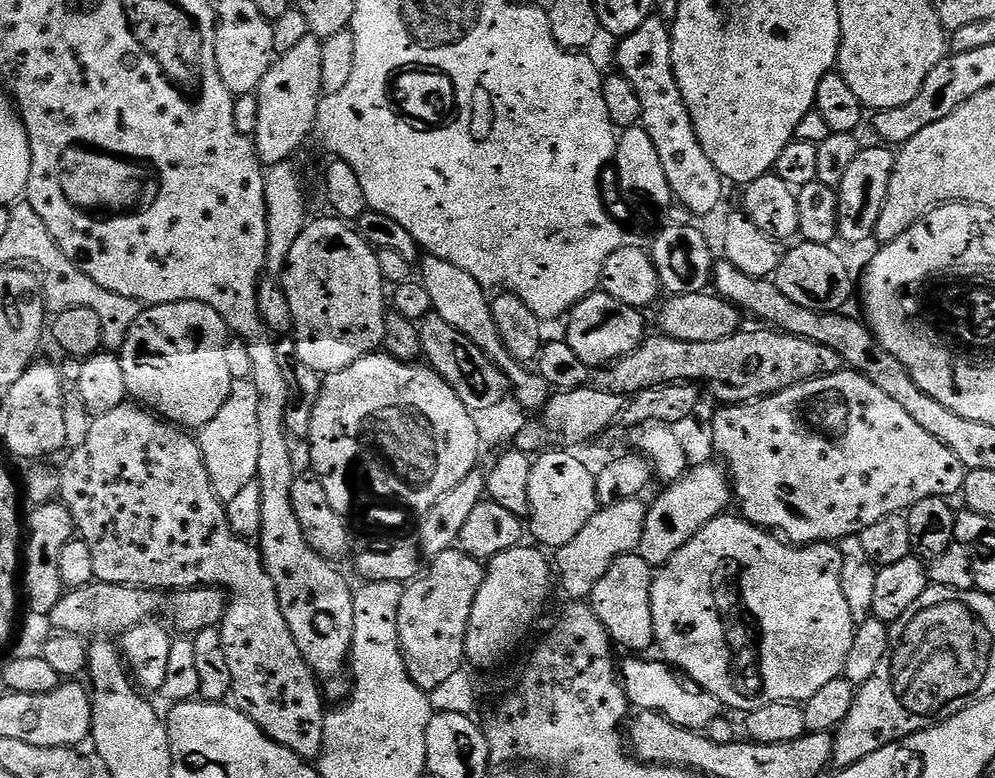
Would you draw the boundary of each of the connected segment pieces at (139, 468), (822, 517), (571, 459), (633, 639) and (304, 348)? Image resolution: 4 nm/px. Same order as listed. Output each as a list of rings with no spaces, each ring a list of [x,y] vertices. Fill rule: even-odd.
[[[125,402],[114,410],[93,419],[90,435],[82,446],[71,449],[64,460],[64,465],[58,468],[60,488],[58,493],[59,503],[64,504],[72,515],[72,522],[79,539],[84,540],[90,548],[91,561],[93,562],[93,574],[95,579],[102,584],[121,584],[131,588],[151,588],[153,590],[183,590],[186,588],[222,588],[228,597],[228,609],[224,611],[224,619],[220,621],[220,637],[222,638],[222,650],[226,650],[226,662],[230,666],[230,682],[232,683],[231,699],[235,707],[240,709],[250,722],[254,722],[274,742],[286,746],[286,750],[294,750],[294,754],[305,758],[319,757],[324,737],[324,718],[326,715],[325,697],[307,662],[302,658],[298,650],[298,642],[294,642],[294,634],[290,634],[290,626],[286,626],[286,618],[282,614],[282,606],[278,602],[278,594],[274,590],[274,582],[270,582],[270,574],[264,568],[264,562],[260,555],[259,547],[253,546],[249,541],[236,536],[232,532],[230,522],[226,518],[224,509],[225,501],[218,498],[214,486],[210,482],[210,474],[206,470],[204,455],[199,443],[192,440],[187,431],[177,428],[166,420],[154,415],[151,411],[132,402]]]
[[[841,370],[829,376],[815,376],[812,380],[795,384],[772,396],[766,396],[746,404],[720,406],[717,409],[716,417],[712,416],[710,420],[713,426],[710,443],[712,443],[713,450],[721,456],[719,459],[730,477],[735,503],[737,505],[740,503],[739,515],[758,528],[778,530],[779,535],[785,541],[796,546],[838,542],[847,536],[855,536],[862,530],[866,530],[866,526],[886,518],[886,514],[907,513],[909,508],[922,502],[922,498],[934,498],[935,496],[952,498],[955,492],[957,495],[963,489],[964,479],[969,471],[958,458],[958,454],[954,454],[954,450],[950,450],[942,442],[938,442],[938,438],[934,438],[934,434],[926,434],[926,430],[922,430],[922,426],[918,426],[918,422],[914,422],[914,418],[910,418],[910,414],[906,414],[906,410],[902,410],[902,406],[898,406],[898,402],[894,402],[894,398],[882,394],[882,390],[878,390],[878,386],[874,386],[874,382],[870,382],[865,376],[860,376],[851,370]]]
[[[544,450],[532,460],[526,528],[537,540],[533,541],[544,550],[561,548],[578,538],[582,526],[586,526],[598,511],[593,469],[588,469],[578,457],[564,451],[568,450]]]
[[[639,554],[619,556],[598,578],[590,597],[590,607],[617,645],[629,648],[629,653],[644,654],[654,644],[654,622],[652,621],[653,565],[647,564]]]
[[[339,218],[331,219],[313,219],[305,223],[282,273],[286,298],[290,298],[292,332],[298,358],[302,358],[310,370],[321,374],[346,370],[346,366],[358,362],[363,356],[373,355],[384,342],[386,315],[386,281],[378,266],[377,249],[367,244],[351,223]]]

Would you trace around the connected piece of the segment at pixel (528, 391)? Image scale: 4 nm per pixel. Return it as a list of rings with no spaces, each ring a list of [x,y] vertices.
[[[425,255],[419,261],[418,279],[426,286],[426,290],[430,294],[432,311],[437,312],[446,322],[450,322],[450,326],[454,326],[462,334],[466,334],[466,338],[470,338],[470,342],[474,342],[474,346],[478,346],[478,350],[486,353],[503,370],[504,377],[508,379],[509,385],[514,389],[514,396],[516,392],[517,402],[524,408],[542,409],[549,400],[550,387],[535,371],[527,372],[524,369],[527,367],[521,361],[513,358],[506,350],[506,346],[498,334],[498,326],[494,326],[494,314],[489,293],[480,283],[474,278],[470,278],[470,274],[466,274],[466,270],[458,270],[458,266],[454,266],[442,258],[434,258],[429,255]]]

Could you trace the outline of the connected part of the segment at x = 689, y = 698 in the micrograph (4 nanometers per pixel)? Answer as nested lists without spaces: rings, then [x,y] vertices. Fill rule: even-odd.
[[[628,658],[619,665],[618,675],[633,709],[662,714],[668,721],[683,728],[705,729],[714,717],[721,713],[722,705],[708,692],[684,687],[676,678],[677,673],[663,661],[652,662],[648,658]]]

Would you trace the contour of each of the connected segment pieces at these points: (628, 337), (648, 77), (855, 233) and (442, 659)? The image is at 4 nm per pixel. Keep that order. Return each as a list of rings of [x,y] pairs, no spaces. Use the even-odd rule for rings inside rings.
[[[597,290],[579,300],[568,313],[566,341],[570,349],[574,350],[578,358],[588,364],[590,369],[597,370],[600,367],[603,369],[622,359],[626,354],[638,350],[638,346],[646,339],[644,315],[641,309],[631,308],[629,304],[624,304],[603,290]]]
[[[654,14],[634,34],[623,37],[616,48],[616,64],[619,75],[626,77],[630,86],[638,90],[638,102],[642,102],[642,126],[650,134],[658,149],[658,158],[662,158],[662,170],[666,170],[666,182],[670,182],[670,190],[677,205],[681,204],[688,212],[696,216],[708,216],[720,204],[724,196],[726,181],[720,171],[710,162],[706,150],[702,150],[702,142],[698,142],[698,134],[692,125],[690,114],[684,105],[682,94],[678,90],[678,82],[674,78],[672,65],[672,30],[667,19]]]
[[[861,147],[858,158],[854,158],[846,178],[842,178],[837,191],[838,198],[838,236],[848,244],[860,244],[863,240],[872,240],[878,226],[878,214],[890,190],[890,178],[896,165],[897,153],[891,147]]]
[[[453,550],[446,554],[438,554],[431,561],[432,569],[416,577],[405,587],[402,594],[402,606],[398,606],[398,638],[400,652],[404,655],[404,665],[413,682],[423,692],[430,693],[434,686],[450,678],[465,663],[464,643],[470,622],[470,610],[474,606],[474,598],[484,581],[485,565],[469,556],[463,550]]]

